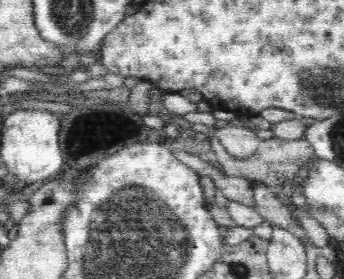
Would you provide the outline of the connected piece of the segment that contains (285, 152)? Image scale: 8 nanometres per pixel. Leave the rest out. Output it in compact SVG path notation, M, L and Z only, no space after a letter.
M212 132L209 133L206 142L206 146L214 150L217 167L221 167L223 173L236 177L244 177L251 183L256 182L257 185L268 186L271 193L280 193L286 181L294 181L296 179L300 167L306 166L310 163L310 160L314 160L313 147L305 138L292 141L284 141L278 138L262 139L259 148L251 156L244 159L230 155Z

